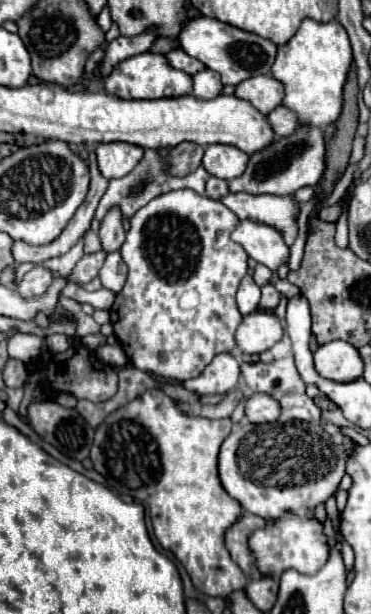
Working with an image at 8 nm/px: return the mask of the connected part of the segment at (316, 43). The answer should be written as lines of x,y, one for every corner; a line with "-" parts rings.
304,19
296,35
288,43
278,45
276,59
270,67
270,77
284,85
282,105
290,109
302,125
326,127
340,115
342,87
346,83
350,61
352,47
346,29
340,23
316,23
312,19

